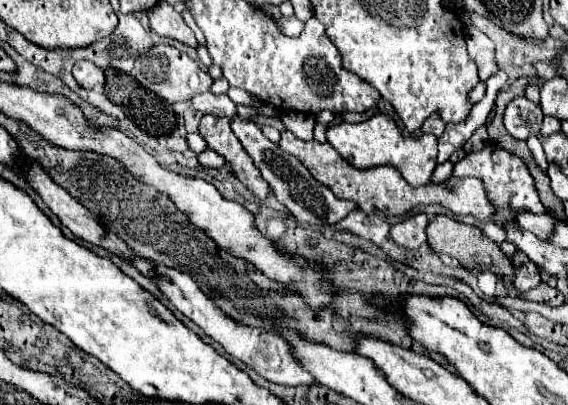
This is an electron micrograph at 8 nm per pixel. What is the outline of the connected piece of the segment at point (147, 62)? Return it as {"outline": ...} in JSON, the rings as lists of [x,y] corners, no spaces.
{"outline":[[[156,44],[146,54],[142,54],[132,70],[132,76],[148,90],[158,94],[160,98],[168,102],[188,102],[194,94],[206,92],[212,86],[212,78],[206,70],[200,68],[198,62],[194,62],[186,52],[180,52],[174,46],[168,44]]]}

